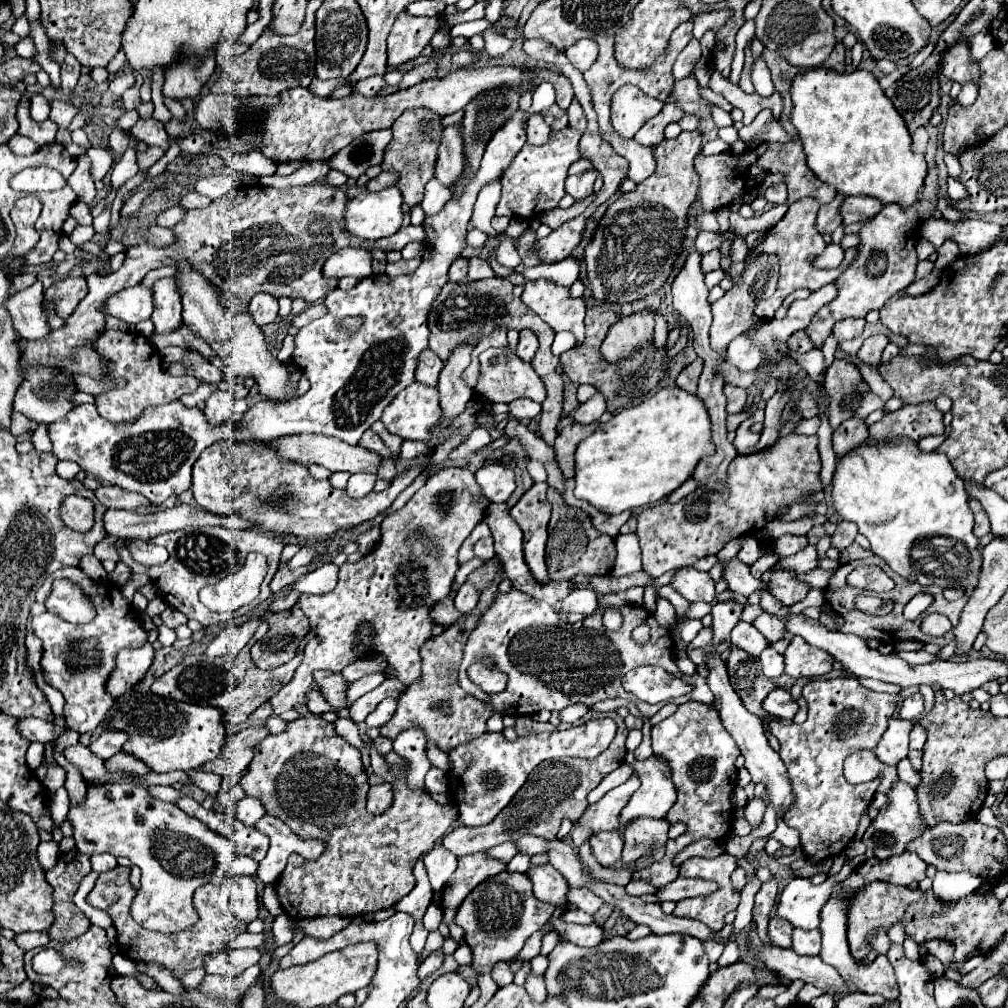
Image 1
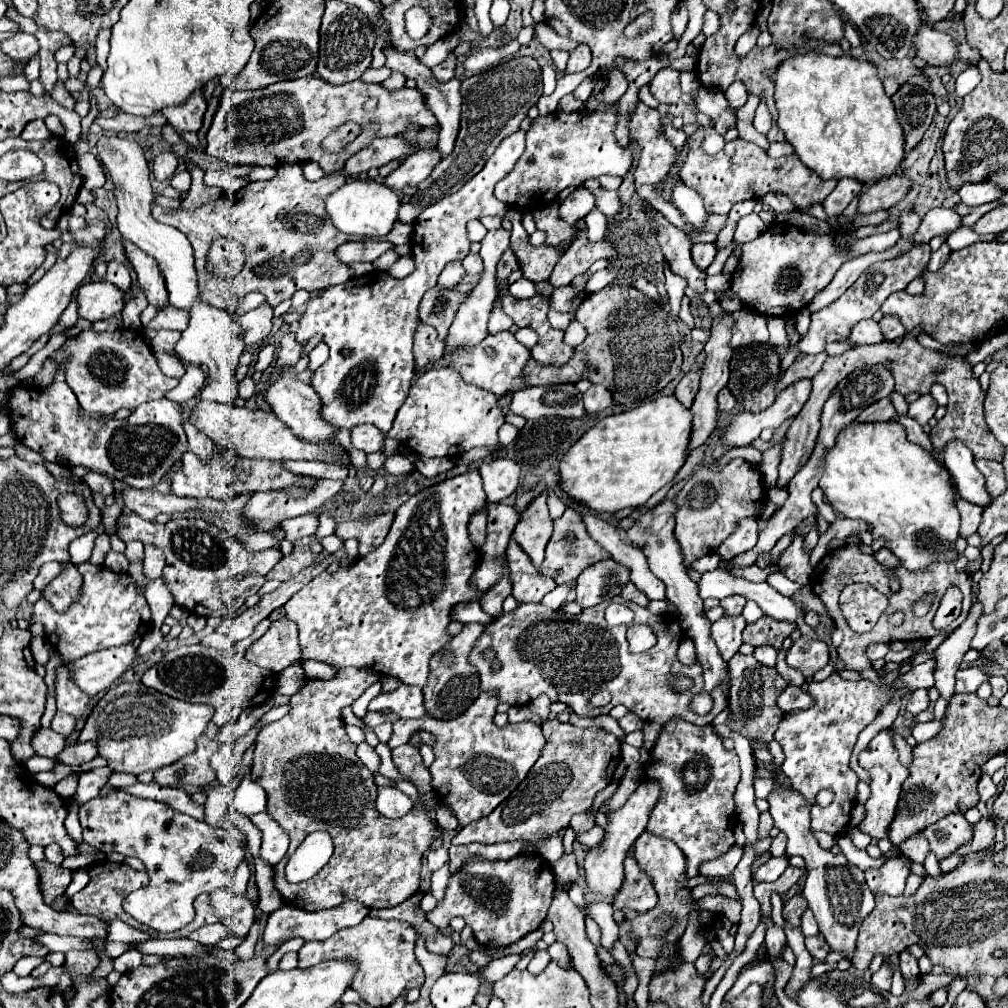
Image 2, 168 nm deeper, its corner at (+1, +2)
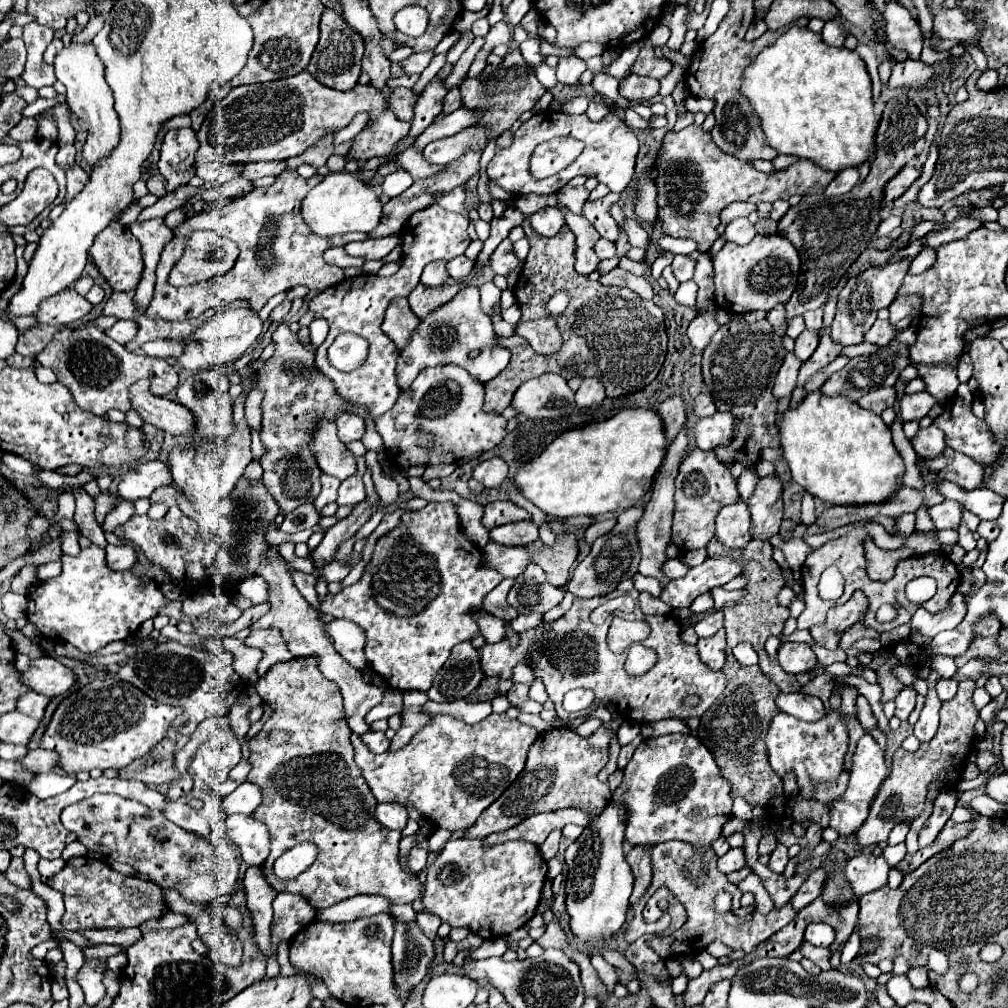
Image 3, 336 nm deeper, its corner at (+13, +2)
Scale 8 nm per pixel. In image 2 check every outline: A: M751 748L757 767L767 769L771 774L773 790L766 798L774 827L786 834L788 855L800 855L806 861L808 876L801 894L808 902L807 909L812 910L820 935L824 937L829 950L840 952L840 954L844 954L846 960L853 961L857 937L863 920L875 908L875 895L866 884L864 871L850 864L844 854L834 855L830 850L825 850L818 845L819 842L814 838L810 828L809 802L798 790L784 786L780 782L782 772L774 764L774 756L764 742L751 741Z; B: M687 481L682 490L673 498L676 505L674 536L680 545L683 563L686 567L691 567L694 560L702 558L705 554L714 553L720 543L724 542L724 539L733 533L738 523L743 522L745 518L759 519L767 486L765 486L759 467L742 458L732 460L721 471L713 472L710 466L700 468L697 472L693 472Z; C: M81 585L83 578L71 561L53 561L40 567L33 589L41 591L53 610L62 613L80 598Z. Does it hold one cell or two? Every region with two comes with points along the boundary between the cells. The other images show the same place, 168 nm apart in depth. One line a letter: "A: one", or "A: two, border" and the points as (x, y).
A: one
B: one
C: two, border (70, 565), (56, 575), (42, 591)

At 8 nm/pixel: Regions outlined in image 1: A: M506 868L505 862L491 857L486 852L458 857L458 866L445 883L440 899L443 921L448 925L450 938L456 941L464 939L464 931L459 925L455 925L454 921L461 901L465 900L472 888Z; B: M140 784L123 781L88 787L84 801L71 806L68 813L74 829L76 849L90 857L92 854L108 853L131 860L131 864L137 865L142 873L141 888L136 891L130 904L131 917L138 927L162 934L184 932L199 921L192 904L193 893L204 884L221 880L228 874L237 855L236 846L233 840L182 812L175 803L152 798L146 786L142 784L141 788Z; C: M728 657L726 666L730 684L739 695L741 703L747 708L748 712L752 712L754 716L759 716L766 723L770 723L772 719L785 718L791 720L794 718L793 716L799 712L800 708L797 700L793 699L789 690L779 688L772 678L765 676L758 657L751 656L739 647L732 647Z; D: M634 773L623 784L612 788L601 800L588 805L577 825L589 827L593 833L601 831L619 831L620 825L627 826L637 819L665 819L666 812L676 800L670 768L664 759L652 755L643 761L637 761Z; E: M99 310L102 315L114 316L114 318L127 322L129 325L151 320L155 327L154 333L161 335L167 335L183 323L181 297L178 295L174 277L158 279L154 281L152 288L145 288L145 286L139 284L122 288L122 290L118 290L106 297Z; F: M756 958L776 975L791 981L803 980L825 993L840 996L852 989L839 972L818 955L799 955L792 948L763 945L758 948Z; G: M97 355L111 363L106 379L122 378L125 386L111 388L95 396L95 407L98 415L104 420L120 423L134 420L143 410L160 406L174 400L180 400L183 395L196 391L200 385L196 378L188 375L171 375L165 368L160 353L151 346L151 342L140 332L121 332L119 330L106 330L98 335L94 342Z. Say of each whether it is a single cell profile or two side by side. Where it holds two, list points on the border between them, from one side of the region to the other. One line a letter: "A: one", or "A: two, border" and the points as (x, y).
A: one
B: one
C: two, border (778, 688), (773, 689), (762, 702), (762, 707), (772, 718)
D: two, border (634, 773), (638, 776), (640, 783), (618, 814), (620, 824)
E: two, border (151, 288), (152, 311), (150, 319)
F: one
G: one

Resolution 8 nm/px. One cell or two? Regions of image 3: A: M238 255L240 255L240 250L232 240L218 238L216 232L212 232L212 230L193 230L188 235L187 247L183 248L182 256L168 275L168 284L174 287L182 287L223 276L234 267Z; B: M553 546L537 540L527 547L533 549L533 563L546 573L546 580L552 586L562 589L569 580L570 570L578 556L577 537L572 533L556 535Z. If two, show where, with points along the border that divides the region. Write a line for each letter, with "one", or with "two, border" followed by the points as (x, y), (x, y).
A: one
B: one

